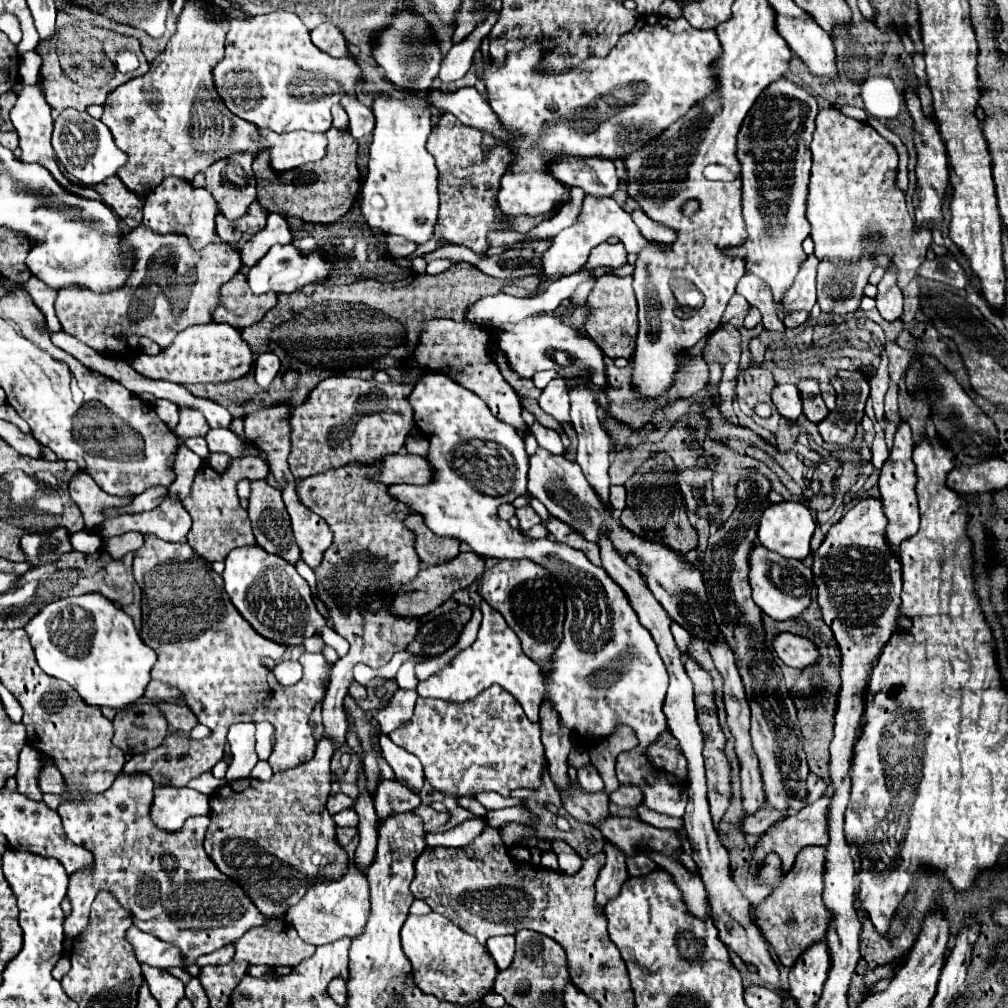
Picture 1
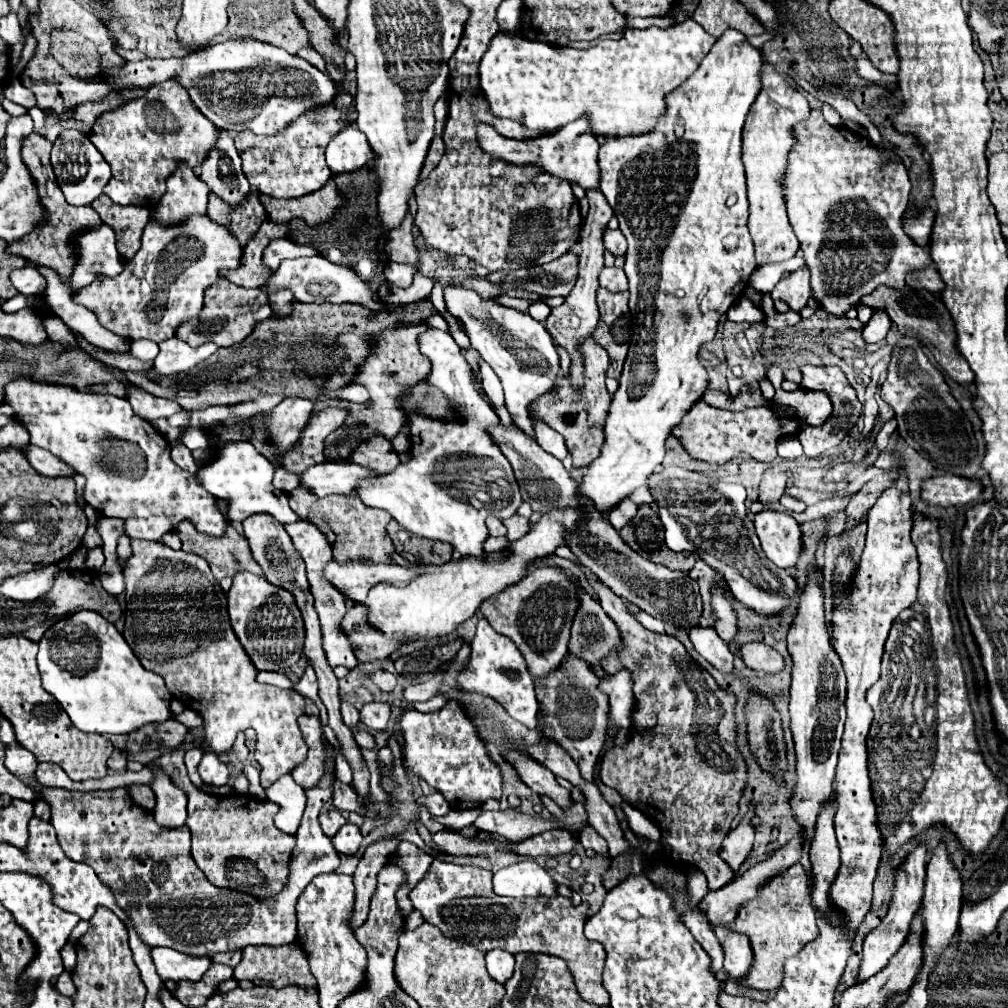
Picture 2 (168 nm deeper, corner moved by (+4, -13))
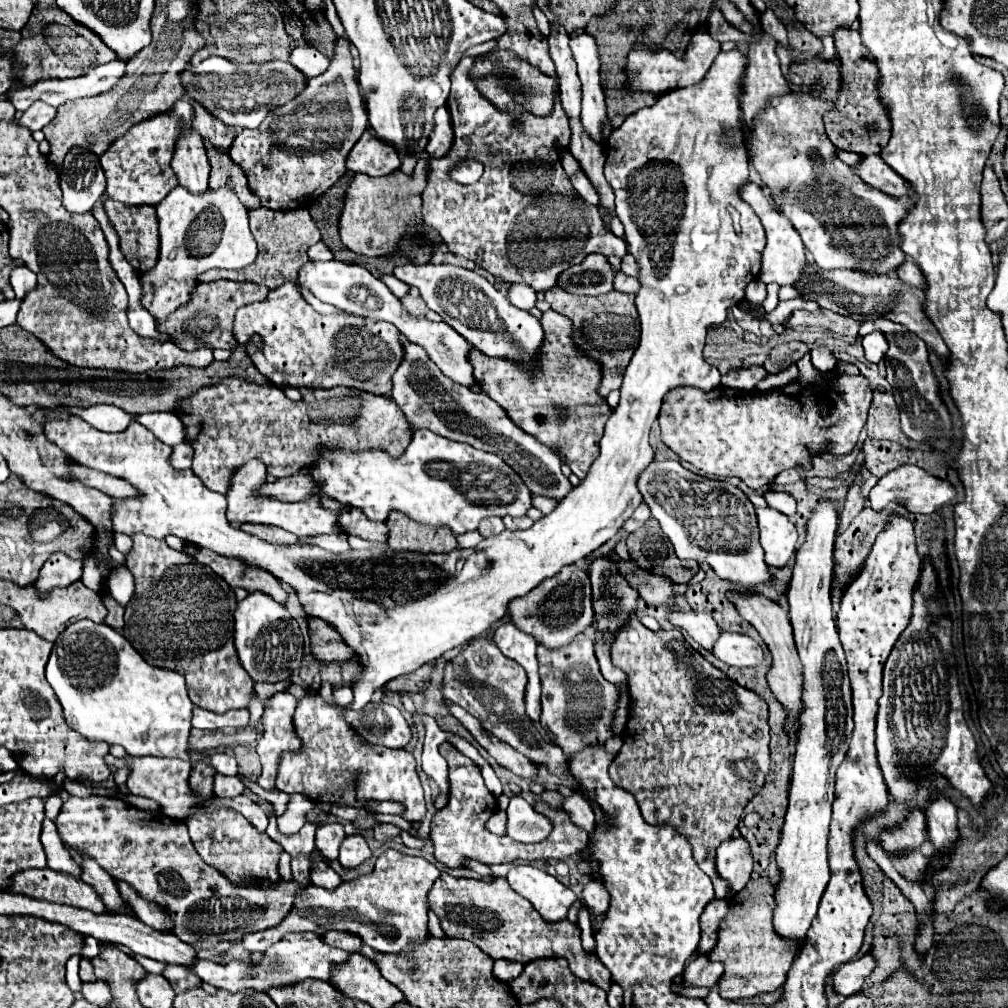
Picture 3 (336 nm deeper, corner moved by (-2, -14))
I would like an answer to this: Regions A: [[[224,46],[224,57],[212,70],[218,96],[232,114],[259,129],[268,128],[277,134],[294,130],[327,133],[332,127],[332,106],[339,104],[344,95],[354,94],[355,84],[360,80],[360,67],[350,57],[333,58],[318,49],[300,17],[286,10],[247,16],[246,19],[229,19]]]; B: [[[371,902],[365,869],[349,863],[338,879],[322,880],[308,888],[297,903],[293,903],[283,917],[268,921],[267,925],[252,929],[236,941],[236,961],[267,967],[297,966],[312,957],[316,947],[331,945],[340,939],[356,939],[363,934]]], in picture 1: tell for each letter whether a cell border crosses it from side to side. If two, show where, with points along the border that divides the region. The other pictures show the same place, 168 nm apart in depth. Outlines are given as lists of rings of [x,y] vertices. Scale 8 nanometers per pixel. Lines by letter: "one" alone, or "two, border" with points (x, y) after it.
A: one
B: two, border (283, 916), (302, 939), (315, 947)

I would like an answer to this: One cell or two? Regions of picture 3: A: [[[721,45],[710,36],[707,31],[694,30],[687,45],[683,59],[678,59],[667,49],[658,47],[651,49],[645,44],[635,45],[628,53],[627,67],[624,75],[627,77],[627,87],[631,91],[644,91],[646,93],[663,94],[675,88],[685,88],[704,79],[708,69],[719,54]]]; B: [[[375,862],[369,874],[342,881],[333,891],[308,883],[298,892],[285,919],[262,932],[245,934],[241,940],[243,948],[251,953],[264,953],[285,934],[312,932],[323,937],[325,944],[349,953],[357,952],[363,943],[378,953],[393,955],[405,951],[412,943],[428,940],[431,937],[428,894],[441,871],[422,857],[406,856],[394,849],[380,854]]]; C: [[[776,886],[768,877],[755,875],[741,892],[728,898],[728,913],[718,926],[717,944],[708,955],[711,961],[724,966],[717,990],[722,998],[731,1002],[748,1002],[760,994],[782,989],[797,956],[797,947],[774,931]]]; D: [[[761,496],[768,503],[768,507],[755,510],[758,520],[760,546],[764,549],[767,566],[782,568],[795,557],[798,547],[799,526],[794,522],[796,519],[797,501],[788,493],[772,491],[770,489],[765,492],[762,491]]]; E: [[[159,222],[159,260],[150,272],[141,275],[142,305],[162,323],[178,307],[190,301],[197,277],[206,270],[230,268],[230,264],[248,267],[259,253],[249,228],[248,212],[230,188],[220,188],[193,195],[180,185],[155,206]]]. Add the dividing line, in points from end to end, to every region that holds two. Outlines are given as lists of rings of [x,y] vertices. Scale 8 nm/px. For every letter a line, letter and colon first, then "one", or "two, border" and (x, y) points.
A: one
B: two, border (322, 936), (329, 929), (334, 929), (352, 932), (363, 942)
C: one
D: two, border (768, 507), (781, 511), (793, 520)
E: one

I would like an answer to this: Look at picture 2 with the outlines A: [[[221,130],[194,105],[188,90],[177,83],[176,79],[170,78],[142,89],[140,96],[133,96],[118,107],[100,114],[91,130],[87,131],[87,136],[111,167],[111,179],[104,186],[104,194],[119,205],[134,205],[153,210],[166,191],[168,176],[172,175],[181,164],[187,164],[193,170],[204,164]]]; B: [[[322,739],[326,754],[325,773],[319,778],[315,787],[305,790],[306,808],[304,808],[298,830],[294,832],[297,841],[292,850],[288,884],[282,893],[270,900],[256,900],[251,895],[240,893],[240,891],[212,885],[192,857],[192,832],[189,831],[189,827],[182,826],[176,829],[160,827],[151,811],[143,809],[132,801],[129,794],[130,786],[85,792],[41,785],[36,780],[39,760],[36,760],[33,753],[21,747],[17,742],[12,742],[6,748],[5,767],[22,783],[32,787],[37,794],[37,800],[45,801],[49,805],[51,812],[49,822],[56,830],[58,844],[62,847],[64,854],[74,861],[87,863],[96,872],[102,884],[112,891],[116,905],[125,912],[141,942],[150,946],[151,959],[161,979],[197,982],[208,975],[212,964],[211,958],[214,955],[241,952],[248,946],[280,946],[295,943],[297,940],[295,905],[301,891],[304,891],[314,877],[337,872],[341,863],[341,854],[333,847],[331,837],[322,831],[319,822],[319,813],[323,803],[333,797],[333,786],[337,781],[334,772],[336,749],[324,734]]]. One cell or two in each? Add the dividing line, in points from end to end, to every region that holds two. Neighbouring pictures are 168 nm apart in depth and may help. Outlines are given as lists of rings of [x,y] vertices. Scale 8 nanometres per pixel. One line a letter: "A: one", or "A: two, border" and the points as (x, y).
A: one
B: two, border (151, 948), (154, 945), (169, 946), (184, 954), (211, 957)

